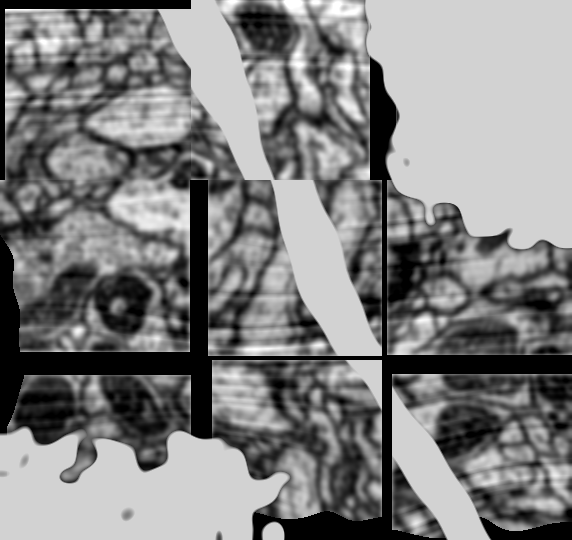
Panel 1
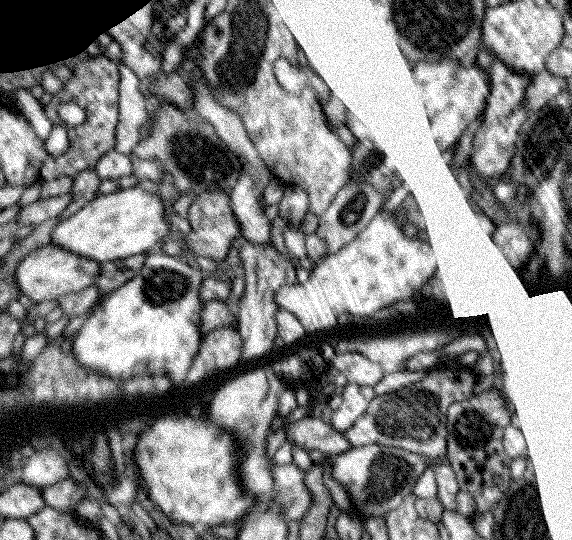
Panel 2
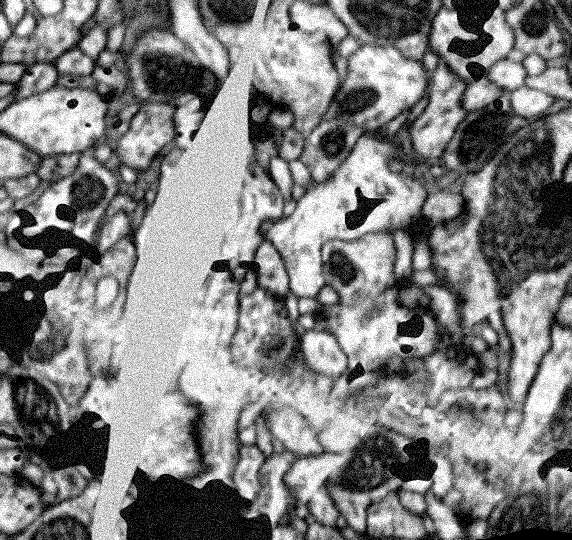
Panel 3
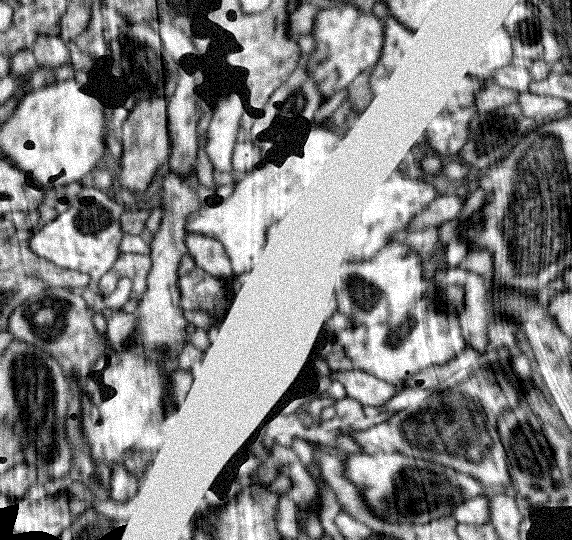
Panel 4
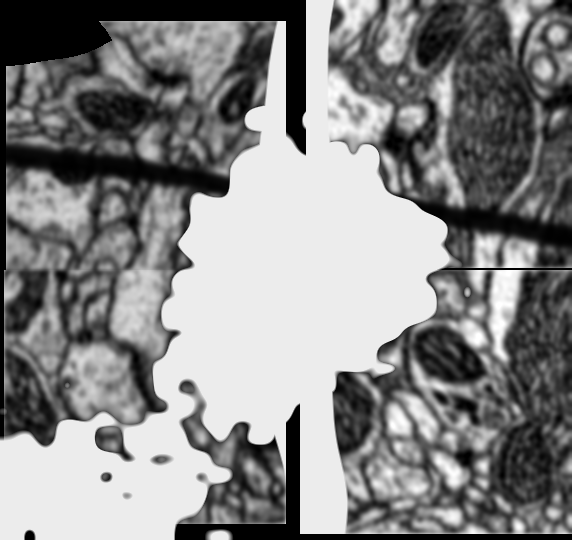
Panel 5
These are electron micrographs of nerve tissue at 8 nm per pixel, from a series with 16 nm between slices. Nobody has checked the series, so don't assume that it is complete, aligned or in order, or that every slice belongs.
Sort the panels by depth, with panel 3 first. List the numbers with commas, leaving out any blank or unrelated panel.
3, 5, 2, 1, 4

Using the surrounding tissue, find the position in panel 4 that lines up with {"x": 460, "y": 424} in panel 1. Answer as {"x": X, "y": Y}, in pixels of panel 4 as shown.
{"x": 415, "y": 486}

